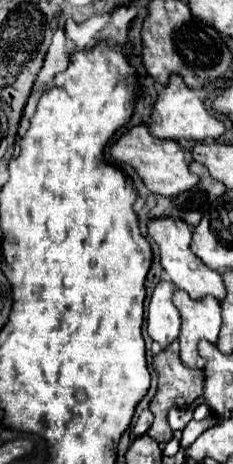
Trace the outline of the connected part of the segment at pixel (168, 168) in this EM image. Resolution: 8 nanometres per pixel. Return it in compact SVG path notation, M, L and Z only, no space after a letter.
M145 125L131 127L127 133L123 133L111 145L109 151L117 161L123 161L123 163L131 165L137 171L137 175L143 179L143 183L147 185L147 189L151 193L157 193L157 195L163 195L163 197L175 197L183 191L189 191L199 181L199 177L189 171L187 161L185 161L185 153L177 145L177 141L155 139Z

